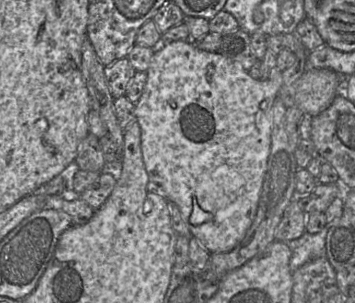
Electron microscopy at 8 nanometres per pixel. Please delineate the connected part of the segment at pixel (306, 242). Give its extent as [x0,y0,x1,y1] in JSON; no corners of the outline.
[286,223,328,273]

